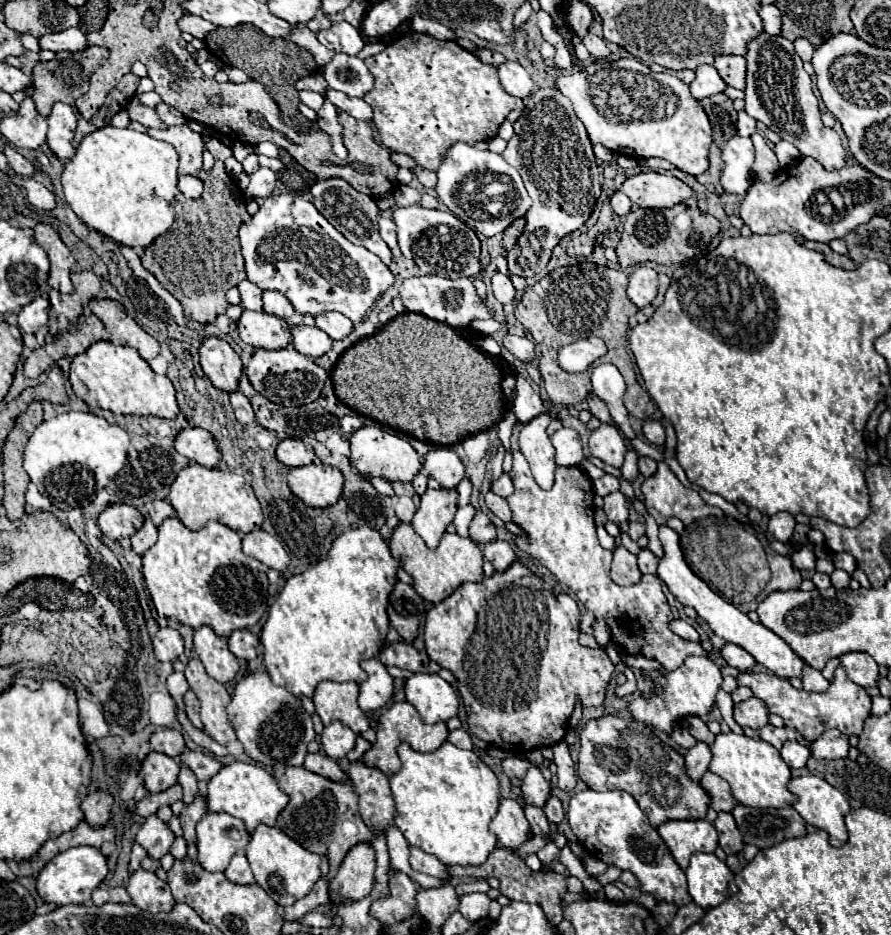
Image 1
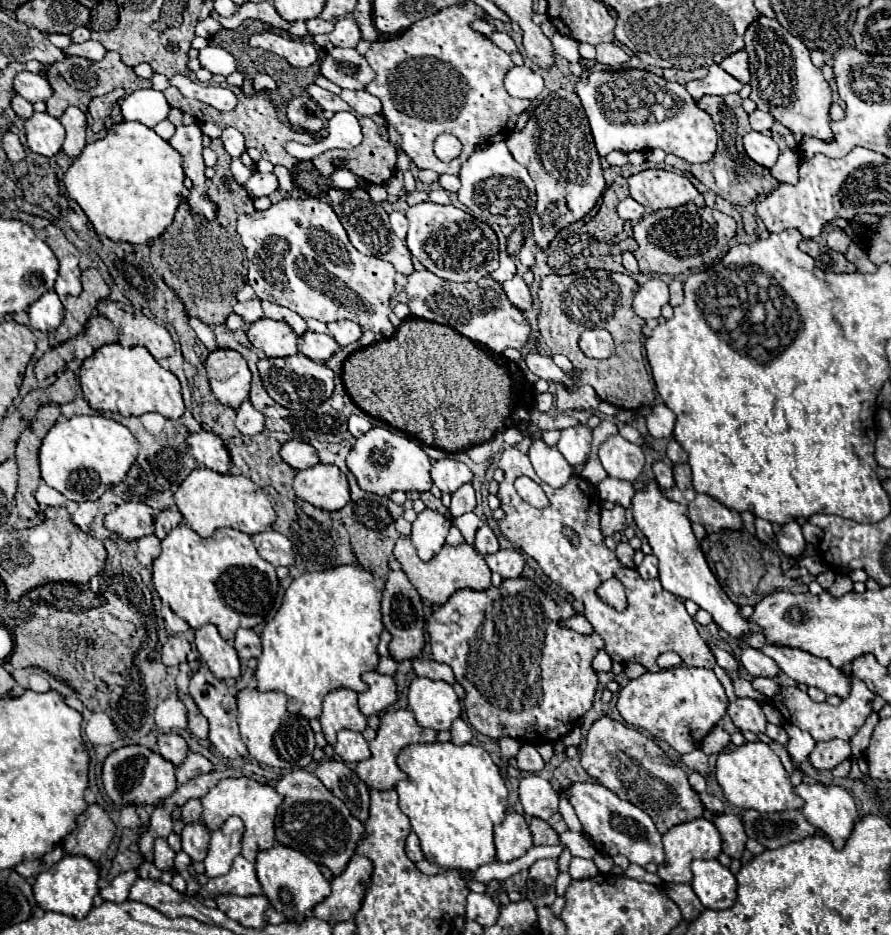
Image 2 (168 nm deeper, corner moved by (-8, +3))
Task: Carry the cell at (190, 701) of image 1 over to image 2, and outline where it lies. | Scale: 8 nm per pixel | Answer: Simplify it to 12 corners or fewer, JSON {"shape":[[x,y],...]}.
{"shape":[[189,694],[181,696],[187,708],[189,732],[205,740],[209,724]]}

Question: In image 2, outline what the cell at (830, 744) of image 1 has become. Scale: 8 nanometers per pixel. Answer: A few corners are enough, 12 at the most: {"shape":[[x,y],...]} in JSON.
{"shape":[[845,740],[817,742],[809,762],[817,770],[833,770],[851,756]]}

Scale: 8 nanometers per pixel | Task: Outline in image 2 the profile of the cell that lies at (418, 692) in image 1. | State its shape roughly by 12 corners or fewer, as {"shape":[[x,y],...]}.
{"shape":[[415,678],[409,710],[423,728],[449,730],[461,714],[453,686]]}

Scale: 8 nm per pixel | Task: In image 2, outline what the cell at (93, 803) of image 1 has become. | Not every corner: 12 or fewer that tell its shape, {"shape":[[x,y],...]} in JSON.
{"shape":[[91,804],[63,840],[63,852],[91,862],[109,848],[115,824]]}

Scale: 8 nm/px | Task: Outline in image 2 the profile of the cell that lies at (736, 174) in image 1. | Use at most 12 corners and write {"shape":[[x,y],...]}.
{"shape":[[761,132],[743,136],[747,156],[765,168],[777,162],[779,146]]}

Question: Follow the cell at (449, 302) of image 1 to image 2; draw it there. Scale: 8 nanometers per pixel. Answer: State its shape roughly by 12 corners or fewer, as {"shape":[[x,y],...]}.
{"shape":[[413,272],[411,316],[497,354],[521,350],[529,322],[491,276]]}

